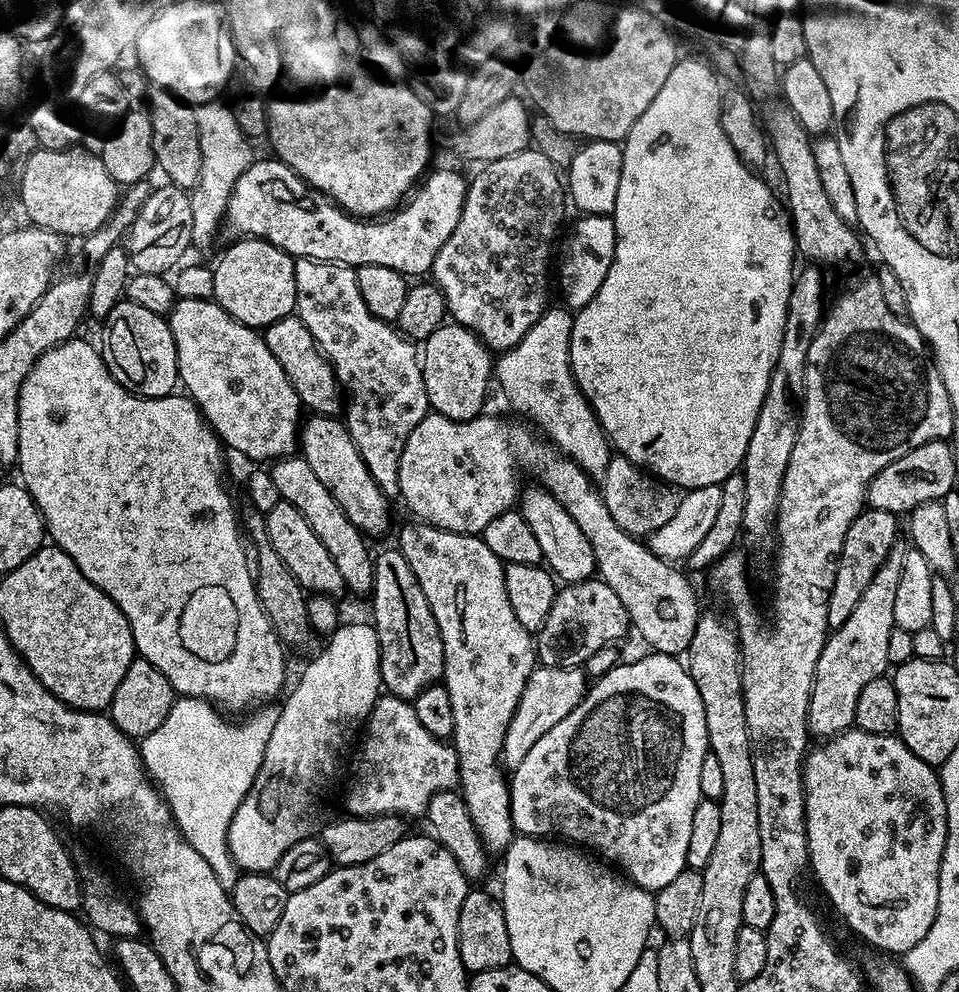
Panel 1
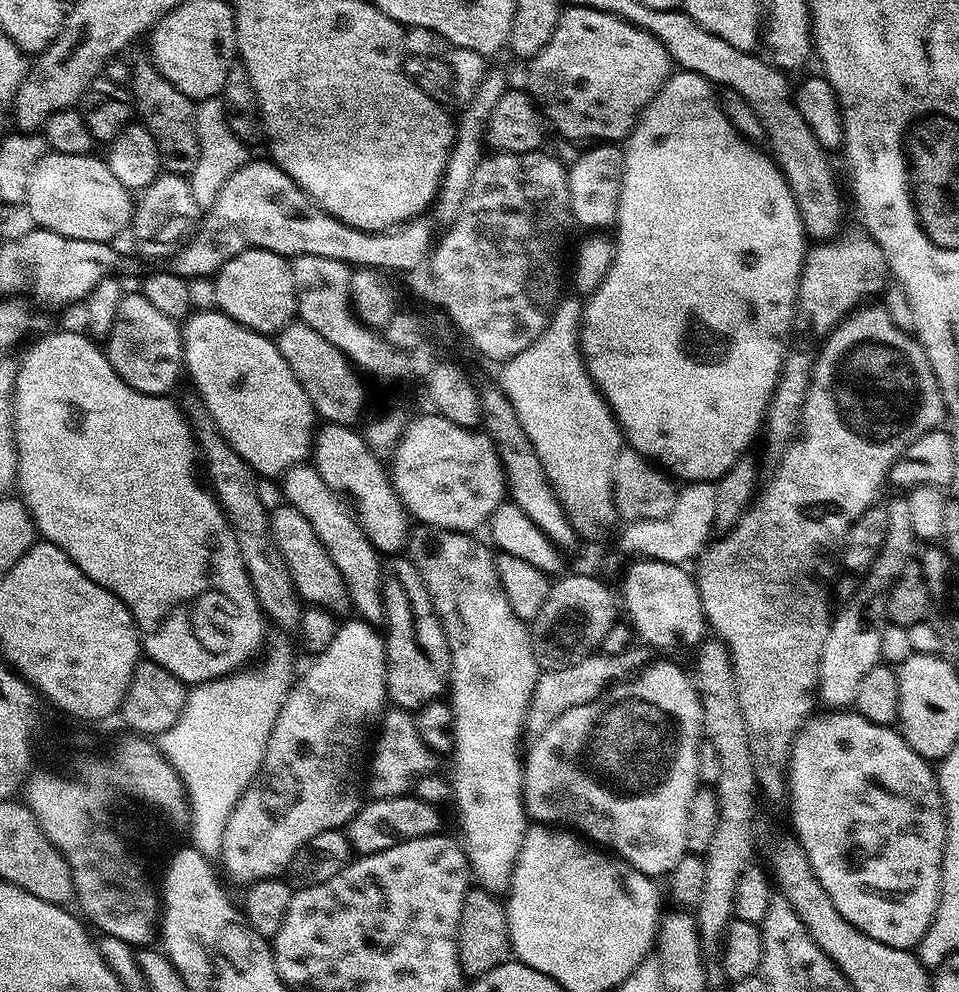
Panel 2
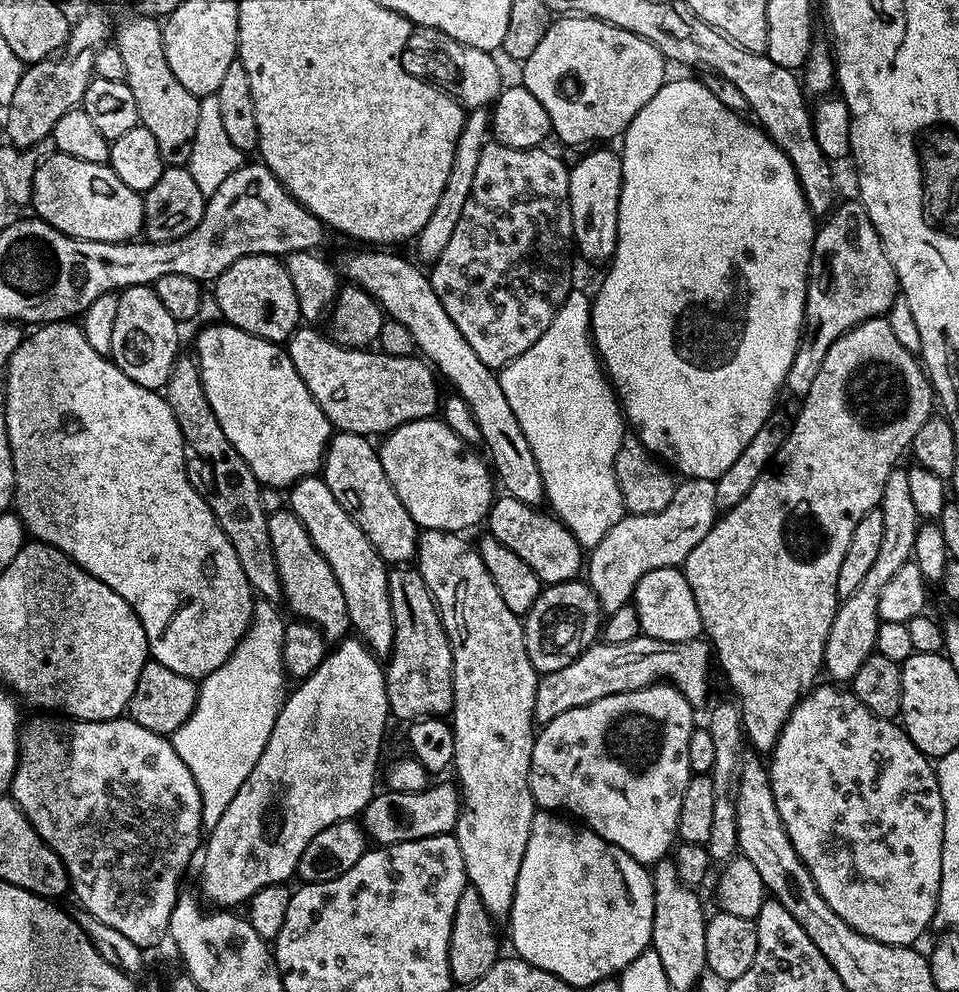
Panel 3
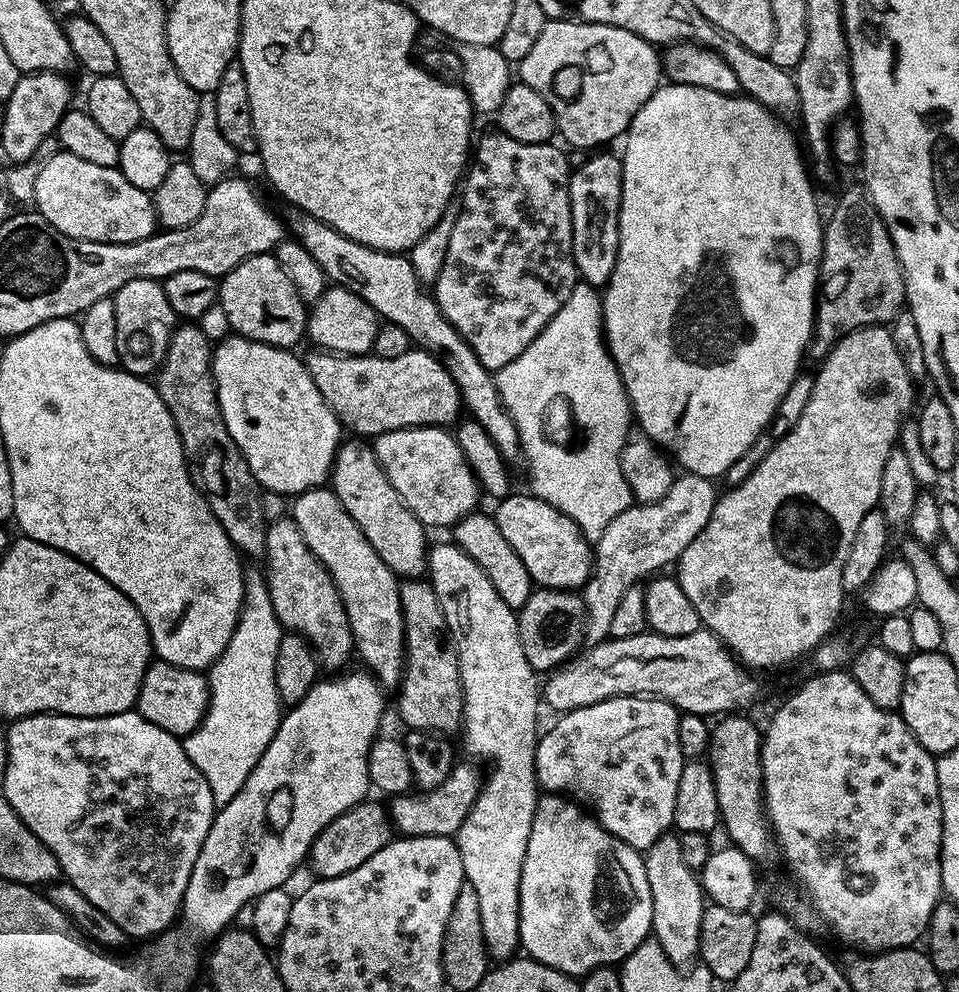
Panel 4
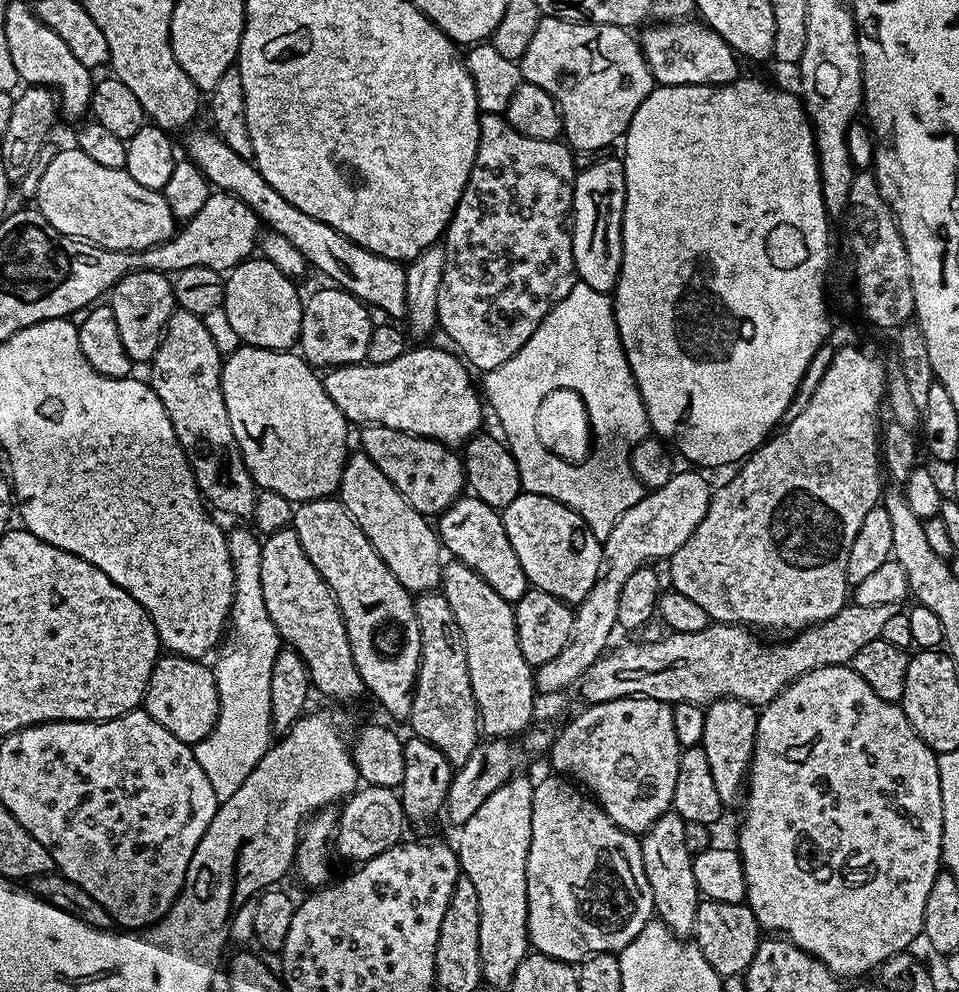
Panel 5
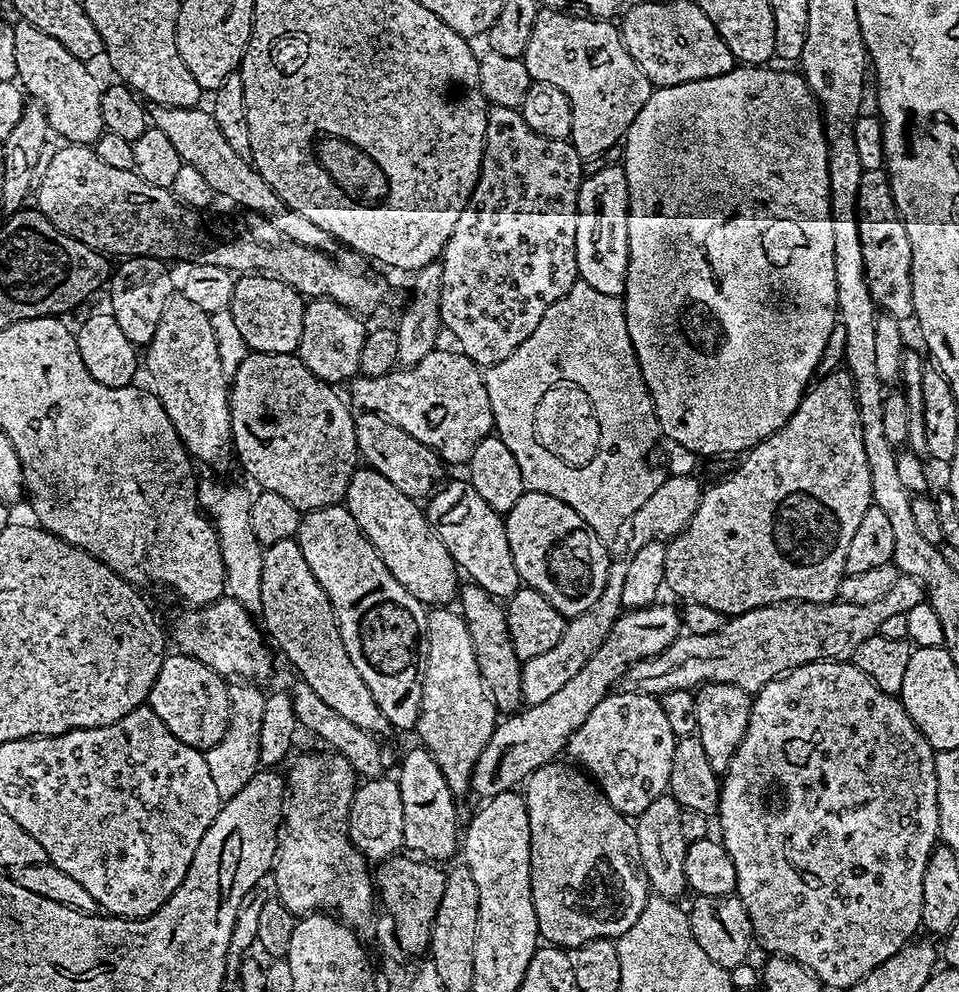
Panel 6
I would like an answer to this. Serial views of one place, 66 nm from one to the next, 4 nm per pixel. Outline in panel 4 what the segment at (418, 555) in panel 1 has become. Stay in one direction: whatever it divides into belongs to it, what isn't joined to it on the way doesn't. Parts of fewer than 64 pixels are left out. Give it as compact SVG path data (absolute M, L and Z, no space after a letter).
M455 542L435 544L431 545L430 551L426 556L429 572L427 575L430 577L432 589L436 591L438 602L442 606L444 621L448 623L450 640L455 647L456 657L460 659L460 677L462 678L462 686L464 687L462 737L464 736L464 744L468 747L470 755L477 756L480 760L493 760L496 763L496 773L485 784L483 781L482 787L476 793L476 800L472 803L472 809L466 814L466 818L462 822L462 826L456 831L454 839L458 850L462 854L464 879L467 883L472 884L474 891L478 893L478 910L482 914L482 934L488 947L488 955L493 961L504 962L515 953L512 951L517 951L520 948L520 865L524 863L524 859L526 858L526 846L530 842L530 826L534 822L534 810L536 809L536 801L538 799L538 785L536 783L536 742L538 739L538 731L536 732L536 700L538 704L538 676L537 673L533 672L530 662L526 662L526 654L522 650L522 642L518 634L517 613L510 606L506 606L506 602L502 602L502 598L498 598L498 590L494 590L494 586L490 586L490 578L486 578L482 566L478 566L478 562L474 562L474 558L470 558L470 554L466 554Z

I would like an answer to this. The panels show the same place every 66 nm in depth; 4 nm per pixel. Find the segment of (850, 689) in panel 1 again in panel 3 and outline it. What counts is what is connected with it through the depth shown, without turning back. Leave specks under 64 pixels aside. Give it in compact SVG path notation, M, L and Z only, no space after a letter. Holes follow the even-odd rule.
M897 466L890 470L886 478L886 486L882 486L882 498L880 509L886 530L882 537L882 547L866 578L858 585L854 594L843 597L839 601L836 617L830 626L830 634L826 638L826 650L824 651L825 673L829 672L831 679L836 682L850 682L854 674L862 667L862 662L870 658L876 651L876 639L878 638L878 626L880 615L878 614L878 598L882 594L882 586L894 578L894 573L913 559L915 550L915 539L922 523L921 516L914 508L913 496L910 494L908 469L904 466ZM844 680L844 681L840 681Z

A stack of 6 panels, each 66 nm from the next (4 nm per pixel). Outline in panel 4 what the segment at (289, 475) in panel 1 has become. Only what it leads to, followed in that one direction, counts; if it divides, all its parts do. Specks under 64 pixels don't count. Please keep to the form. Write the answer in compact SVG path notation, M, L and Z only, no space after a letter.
M321 486L301 492L290 504L290 519L296 523L298 530L302 530L302 538L306 538L306 546L314 550L318 562L326 566L330 578L336 589L344 597L344 609L350 622L352 642L357 657L364 659L363 667L375 676L381 685L399 685L404 675L404 661L406 659L406 629L404 626L404 611L400 608L400 584L395 572L378 558L374 546L366 542L366 534L346 514L342 502L332 491L331 487Z

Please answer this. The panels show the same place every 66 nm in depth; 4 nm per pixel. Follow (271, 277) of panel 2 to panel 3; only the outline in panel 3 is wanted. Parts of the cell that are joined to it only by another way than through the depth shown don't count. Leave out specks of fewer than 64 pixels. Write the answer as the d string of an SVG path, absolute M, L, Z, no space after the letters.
M243 256L234 262L227 270L214 281L214 299L220 307L221 317L236 328L246 330L263 340L273 342L287 341L301 323L298 310L298 294L294 294L294 285L290 282L290 274L283 263L275 256Z

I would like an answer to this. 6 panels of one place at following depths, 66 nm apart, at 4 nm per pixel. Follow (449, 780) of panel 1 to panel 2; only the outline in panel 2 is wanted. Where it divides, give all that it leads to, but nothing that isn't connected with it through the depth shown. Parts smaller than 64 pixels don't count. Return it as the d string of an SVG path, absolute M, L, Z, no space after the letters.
M389 707L385 711L375 737L376 749L370 752L370 767L366 772L366 788L375 799L405 795L415 784L417 777L437 771L437 753L431 752L418 732L418 726L411 711Z

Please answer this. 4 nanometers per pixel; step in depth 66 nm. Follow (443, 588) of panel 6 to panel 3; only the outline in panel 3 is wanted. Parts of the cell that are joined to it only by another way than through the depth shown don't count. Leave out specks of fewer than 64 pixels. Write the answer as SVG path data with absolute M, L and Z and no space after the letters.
M336 432L328 441L324 452L322 479L338 498L338 506L358 522L358 530L370 538L370 546L378 550L384 563L389 566L404 566L416 555L418 529L410 510L402 506L402 498L394 494L390 478L382 470L382 462L377 445L369 437Z

